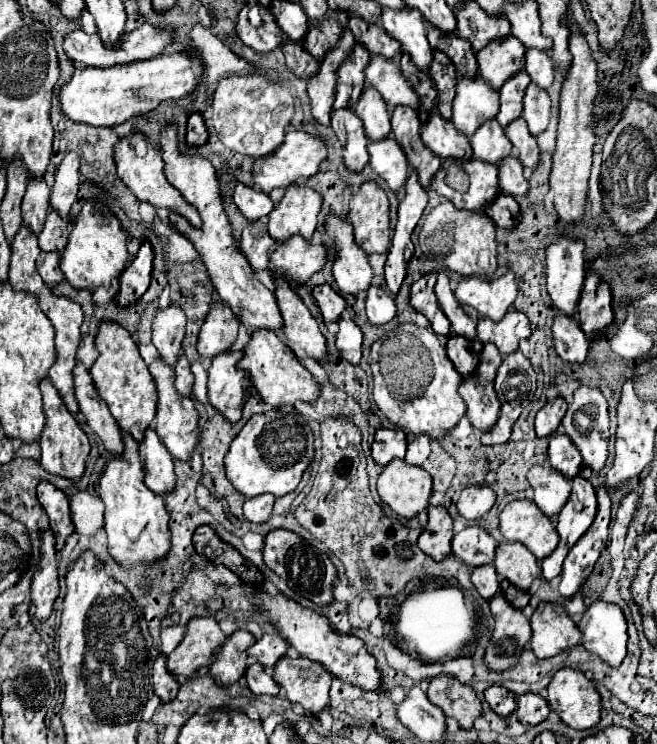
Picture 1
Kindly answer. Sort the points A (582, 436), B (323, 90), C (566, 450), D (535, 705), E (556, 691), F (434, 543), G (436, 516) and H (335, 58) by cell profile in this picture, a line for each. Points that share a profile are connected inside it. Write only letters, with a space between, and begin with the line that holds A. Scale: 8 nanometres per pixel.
A
B H
C
D
E
F G

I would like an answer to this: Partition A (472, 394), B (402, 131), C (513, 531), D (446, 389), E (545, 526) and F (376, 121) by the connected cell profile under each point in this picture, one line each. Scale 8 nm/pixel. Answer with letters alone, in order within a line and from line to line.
A
B
C E
D
F

